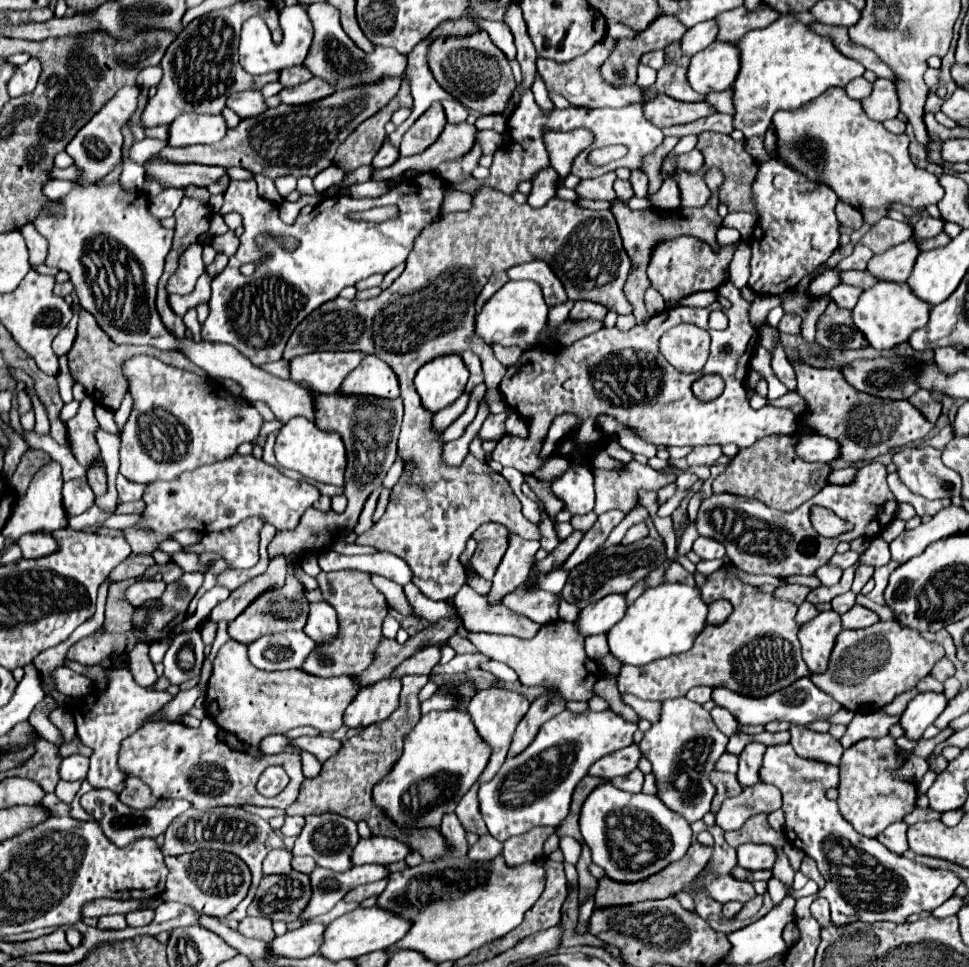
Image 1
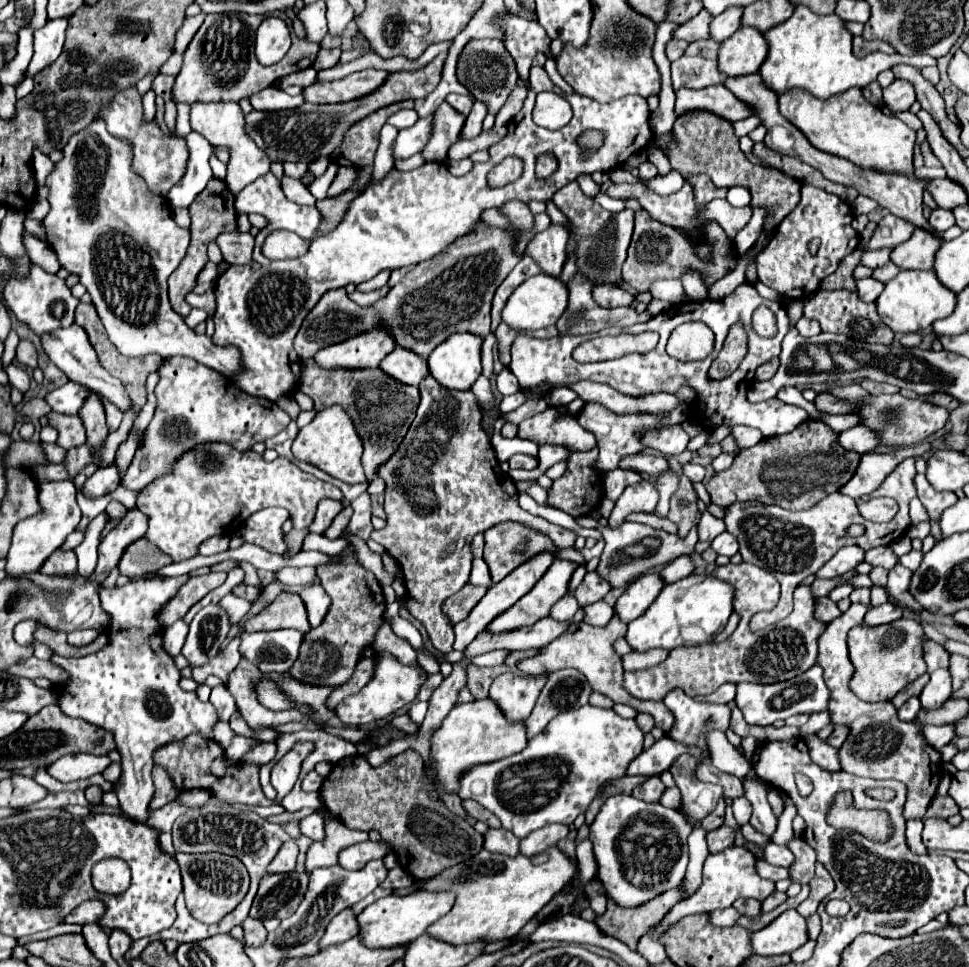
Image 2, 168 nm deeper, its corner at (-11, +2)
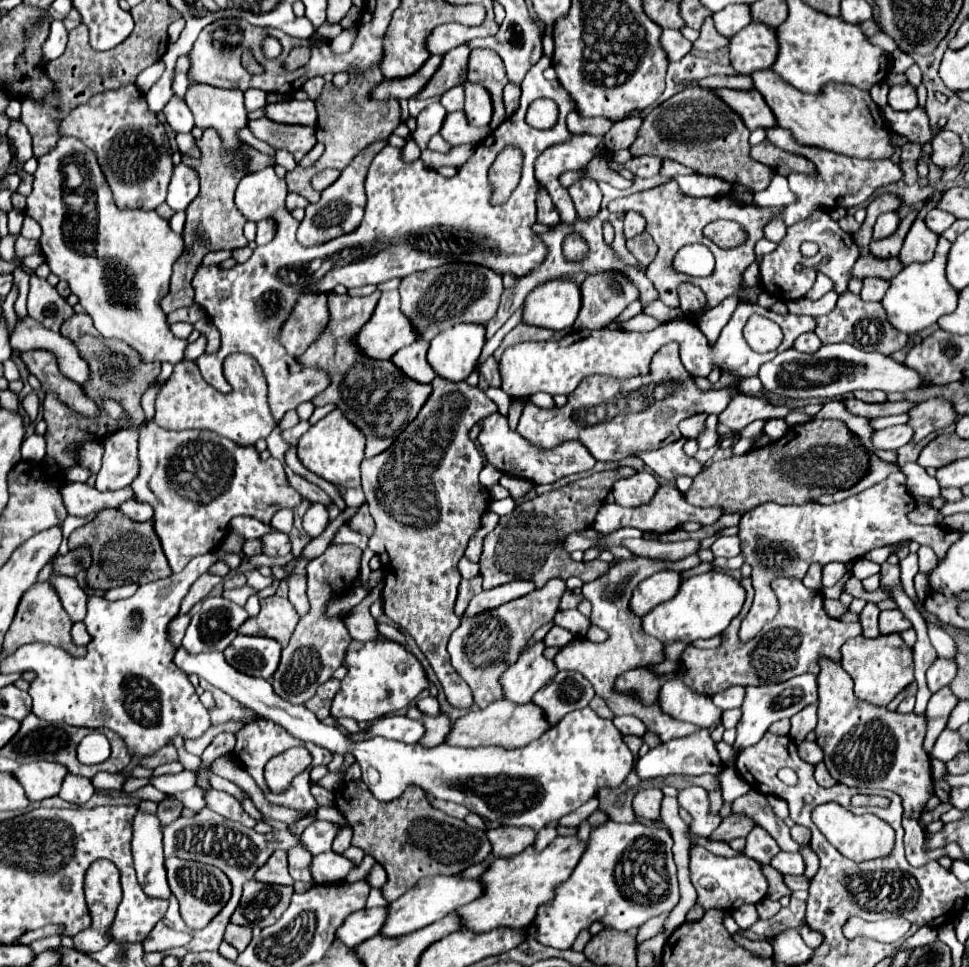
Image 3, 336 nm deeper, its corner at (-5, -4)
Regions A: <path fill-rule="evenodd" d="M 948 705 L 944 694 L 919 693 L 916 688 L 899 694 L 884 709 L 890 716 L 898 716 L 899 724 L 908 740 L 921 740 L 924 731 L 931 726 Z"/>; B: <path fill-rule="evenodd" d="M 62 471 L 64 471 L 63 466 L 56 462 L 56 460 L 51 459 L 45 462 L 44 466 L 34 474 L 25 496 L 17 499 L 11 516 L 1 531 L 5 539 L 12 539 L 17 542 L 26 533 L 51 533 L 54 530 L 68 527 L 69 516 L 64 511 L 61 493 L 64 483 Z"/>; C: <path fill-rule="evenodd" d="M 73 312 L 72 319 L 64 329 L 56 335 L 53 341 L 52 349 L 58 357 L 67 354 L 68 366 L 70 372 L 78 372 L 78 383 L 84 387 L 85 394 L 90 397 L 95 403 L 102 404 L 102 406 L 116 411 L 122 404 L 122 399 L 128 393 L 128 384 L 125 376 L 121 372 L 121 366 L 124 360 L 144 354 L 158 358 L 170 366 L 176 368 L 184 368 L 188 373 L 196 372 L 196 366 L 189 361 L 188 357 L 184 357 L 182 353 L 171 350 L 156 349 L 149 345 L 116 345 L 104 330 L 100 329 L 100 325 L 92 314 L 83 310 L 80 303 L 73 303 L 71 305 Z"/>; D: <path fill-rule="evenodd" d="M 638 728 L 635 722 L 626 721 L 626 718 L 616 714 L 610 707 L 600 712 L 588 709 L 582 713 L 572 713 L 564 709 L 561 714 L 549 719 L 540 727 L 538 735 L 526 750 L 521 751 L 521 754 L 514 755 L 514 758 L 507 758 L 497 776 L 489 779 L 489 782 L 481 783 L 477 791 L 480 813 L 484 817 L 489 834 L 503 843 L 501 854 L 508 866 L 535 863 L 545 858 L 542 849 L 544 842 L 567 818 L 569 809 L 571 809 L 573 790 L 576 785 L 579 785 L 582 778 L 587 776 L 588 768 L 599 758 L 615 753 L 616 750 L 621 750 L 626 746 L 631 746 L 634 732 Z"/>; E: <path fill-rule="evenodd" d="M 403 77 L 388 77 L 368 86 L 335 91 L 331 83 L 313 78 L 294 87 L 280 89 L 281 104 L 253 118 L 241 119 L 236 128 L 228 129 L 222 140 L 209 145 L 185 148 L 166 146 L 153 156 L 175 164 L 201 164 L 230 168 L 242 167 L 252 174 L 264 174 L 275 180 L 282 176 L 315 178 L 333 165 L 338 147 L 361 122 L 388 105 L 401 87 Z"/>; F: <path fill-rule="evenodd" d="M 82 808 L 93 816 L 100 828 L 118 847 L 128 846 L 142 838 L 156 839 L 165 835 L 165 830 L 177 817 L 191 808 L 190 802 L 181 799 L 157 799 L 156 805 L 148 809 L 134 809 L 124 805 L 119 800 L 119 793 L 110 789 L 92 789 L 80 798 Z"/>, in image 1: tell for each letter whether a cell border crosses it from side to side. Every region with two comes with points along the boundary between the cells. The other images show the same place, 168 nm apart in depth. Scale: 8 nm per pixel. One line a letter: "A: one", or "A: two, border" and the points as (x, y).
A: two, border (919, 693), (905, 706), (903, 712), (898, 716)
B: one
C: two, border (82, 310), (78, 314), (76, 334), (67, 354)
D: two, border (555, 828), (551, 825), (537, 825), (524, 833), (510, 836), (503, 843)
E: two, border (335, 91), (307, 103), (281, 104)
F: one

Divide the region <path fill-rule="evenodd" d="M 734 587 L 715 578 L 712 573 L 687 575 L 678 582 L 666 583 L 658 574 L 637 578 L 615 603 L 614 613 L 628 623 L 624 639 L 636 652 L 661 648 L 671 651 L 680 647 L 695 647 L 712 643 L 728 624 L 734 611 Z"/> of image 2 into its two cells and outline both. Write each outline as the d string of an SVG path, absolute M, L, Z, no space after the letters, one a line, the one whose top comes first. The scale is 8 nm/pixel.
M712 573L687 575L678 582L666 583L653 604L628 623L624 639L636 652L648 652L661 648L671 651L680 647L695 647L699 644L712 643L728 624L734 611L734 587L715 578Z
M660 573L640 576L618 597L614 613L625 623L632 622L653 604L664 586L666 582Z

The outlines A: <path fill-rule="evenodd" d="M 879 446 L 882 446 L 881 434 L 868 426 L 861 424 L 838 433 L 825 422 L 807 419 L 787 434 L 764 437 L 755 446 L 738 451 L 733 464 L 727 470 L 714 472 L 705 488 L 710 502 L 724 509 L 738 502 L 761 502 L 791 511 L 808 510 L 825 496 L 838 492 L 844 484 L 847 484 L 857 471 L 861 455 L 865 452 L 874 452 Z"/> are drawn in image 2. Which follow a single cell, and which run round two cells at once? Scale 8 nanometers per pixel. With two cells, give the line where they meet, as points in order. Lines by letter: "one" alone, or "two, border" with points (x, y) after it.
A: two, border (839, 433), (837, 437), (838, 443), (842, 447), (856, 451), (860, 455)

